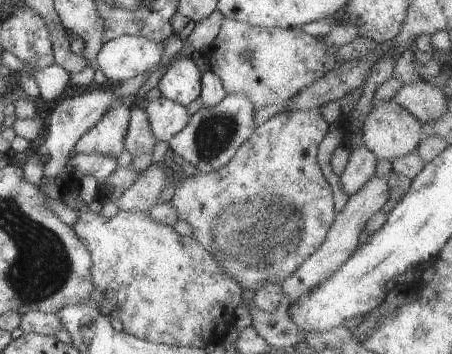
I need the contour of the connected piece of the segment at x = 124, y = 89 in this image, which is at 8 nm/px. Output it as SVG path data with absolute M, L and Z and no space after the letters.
M155 68L143 71L141 74L135 75L133 78L124 80L115 84L107 90L91 90L65 98L55 107L50 108L48 114L48 125L46 126L46 138L37 150L37 155L42 158L44 166L43 179L52 179L57 175L63 174L67 161L72 157L72 150L75 143L86 133L91 130L102 118L114 107L118 102L131 104L129 98L137 96L141 87L148 81Z

